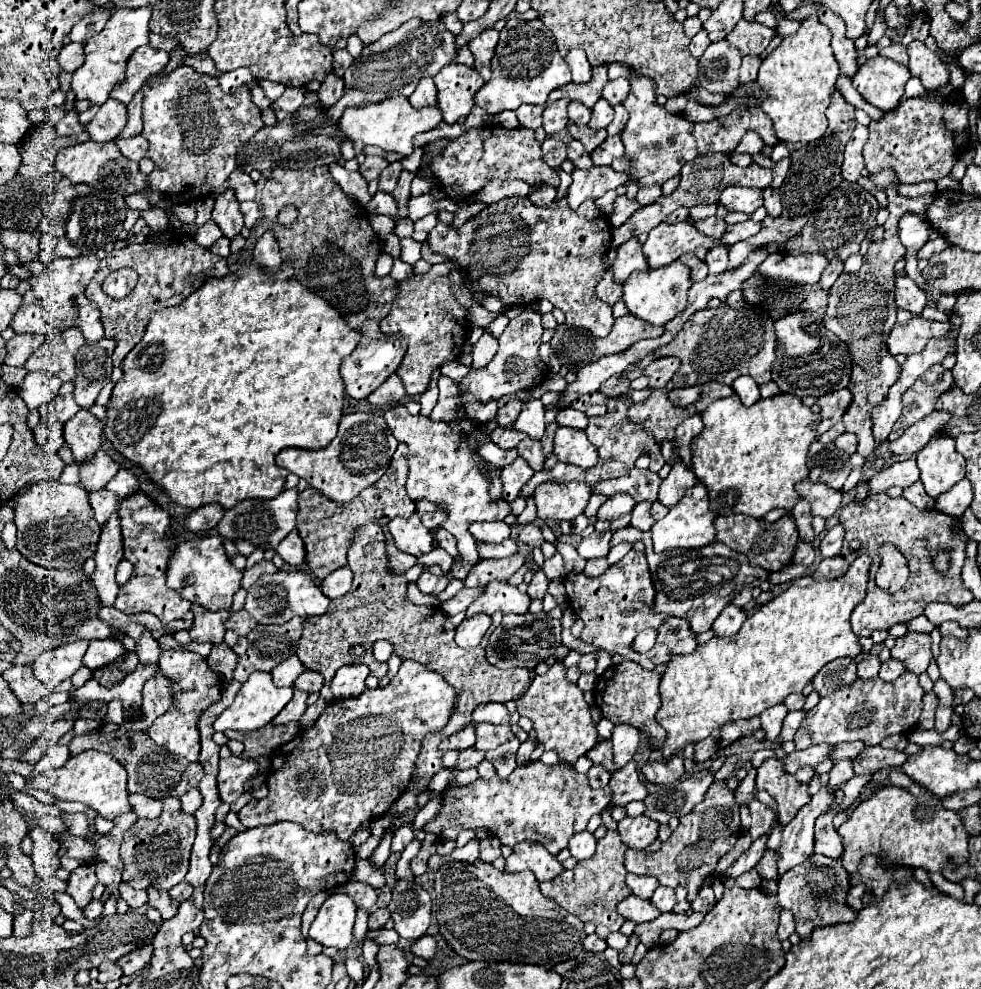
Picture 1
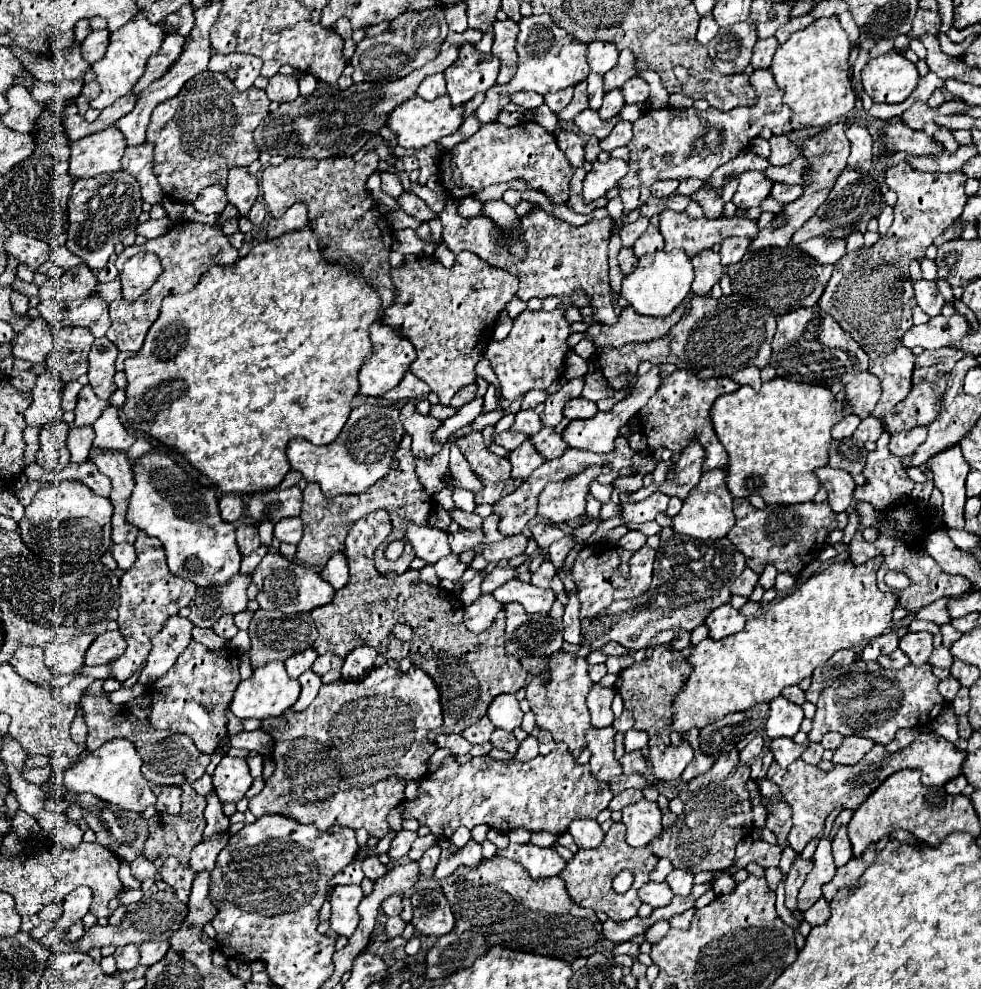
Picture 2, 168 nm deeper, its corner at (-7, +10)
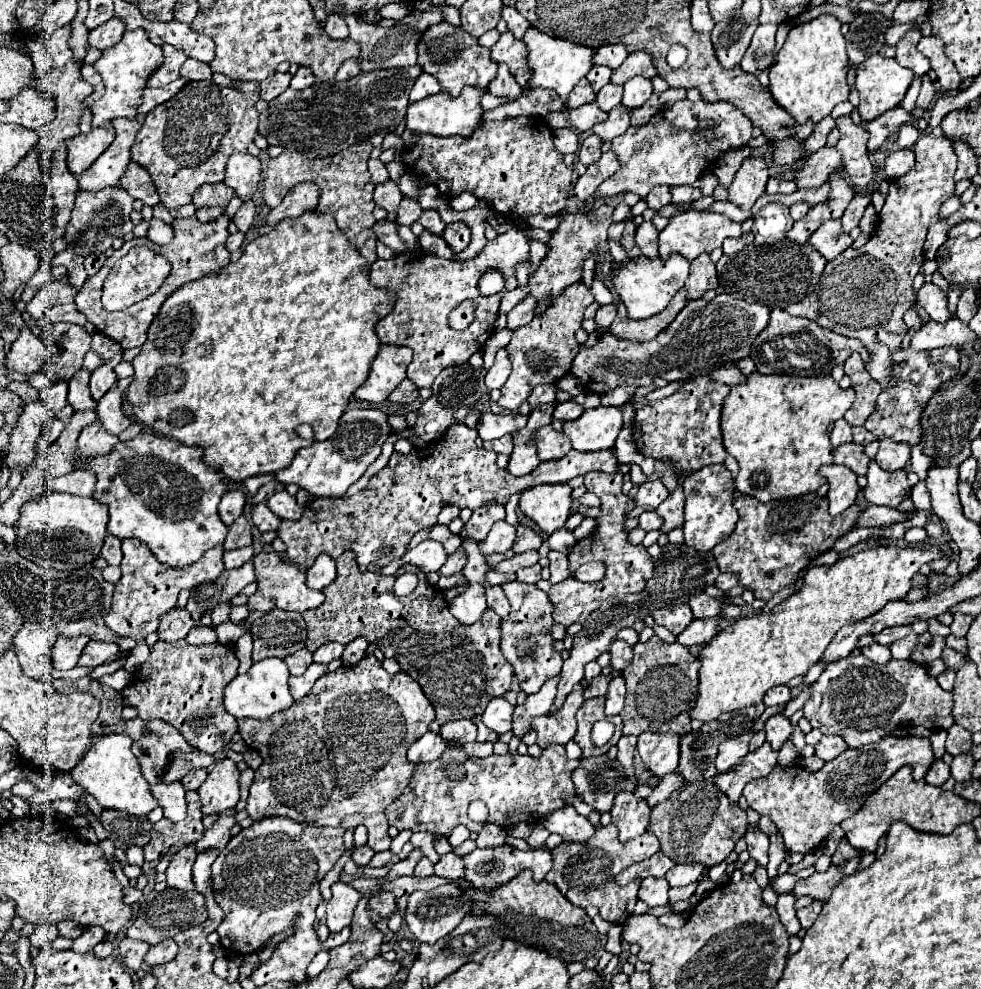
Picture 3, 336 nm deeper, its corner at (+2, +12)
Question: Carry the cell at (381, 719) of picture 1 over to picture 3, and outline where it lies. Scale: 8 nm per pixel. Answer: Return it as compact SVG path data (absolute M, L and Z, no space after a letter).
M365 655L353 667L343 665L337 671L327 673L313 685L309 695L295 701L283 713L265 721L239 719L239 733L243 741L259 751L263 759L249 789L247 813L255 821L281 815L319 827L331 825L353 829L357 825L365 825L369 829L369 847L375 851L387 851L391 837L387 835L389 823L383 811L409 785L415 765L407 761L405 753L413 741L429 731L433 719L433 705L421 691L419 683L403 671L389 679L389 673L381 667L375 655Z

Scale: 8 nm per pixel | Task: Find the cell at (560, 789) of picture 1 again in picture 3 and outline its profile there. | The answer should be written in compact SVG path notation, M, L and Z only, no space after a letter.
M449 745L439 759L415 765L411 783L401 793L401 797L385 809L385 815L389 819L389 825L397 827L399 831L411 829L449 837L453 827L465 825L469 831L479 833L483 829L483 823L475 823L467 817L469 803L479 799L485 801L489 809L487 823L495 823L505 829L517 823L535 823L541 821L543 815L565 807L561 799L563 793L575 795L571 773L577 765L577 761L569 761L565 757L565 747L551 745L539 759L529 755L493 755L493 773L487 773L485 759L469 761L467 755L455 757L453 745Z

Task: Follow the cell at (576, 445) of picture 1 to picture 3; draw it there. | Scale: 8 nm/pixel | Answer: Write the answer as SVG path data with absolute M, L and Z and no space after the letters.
M619 407L587 409L579 419L567 421L563 433L571 439L577 451L601 451L611 449L623 427Z

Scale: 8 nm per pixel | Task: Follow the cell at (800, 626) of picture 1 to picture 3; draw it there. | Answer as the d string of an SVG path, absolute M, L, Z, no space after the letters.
M875 545L865 551L859 551L855 555L839 559L835 565L821 565L811 567L805 575L805 587L791 595L787 601L777 605L771 613L753 613L747 615L733 625L725 627L715 635L715 639L705 645L699 653L701 669L699 669L699 699L691 713L693 719L699 721L713 721L725 711L739 711L743 707L755 705L763 701L763 695L767 689L775 685L783 685L789 679L797 675L807 675L809 667L815 665L821 655L825 653L827 645L835 637L837 629L841 625L863 621L865 617L871 617L881 607L885 607L893 599L905 599L905 595L911 591L913 575L919 573L921 565L931 563L935 559L941 559L945 553L941 547L909 547L909 545Z

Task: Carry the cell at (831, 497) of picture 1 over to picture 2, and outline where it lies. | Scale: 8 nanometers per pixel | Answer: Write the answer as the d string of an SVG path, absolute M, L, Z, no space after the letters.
M820 467L814 471L820 485L826 487L828 491L828 503L834 513L842 513L848 509L852 503L852 491L856 487L854 479L850 473L844 469L830 469L830 467Z

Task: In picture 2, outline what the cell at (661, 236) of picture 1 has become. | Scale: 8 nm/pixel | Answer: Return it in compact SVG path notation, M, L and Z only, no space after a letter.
M662 211L660 213L660 233L666 241L664 251L672 251L676 247L684 249L688 257L692 257L694 253L702 251L702 249L710 249L716 243L722 243L726 237L756 237L760 233L758 229L758 221L756 219L744 219L744 217L720 217L720 219L692 219L686 213L676 213L676 211Z

